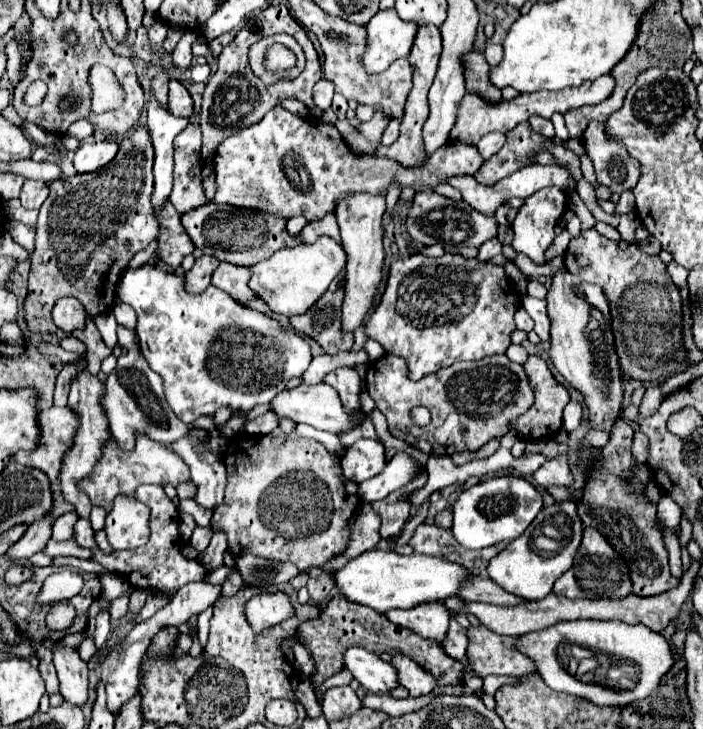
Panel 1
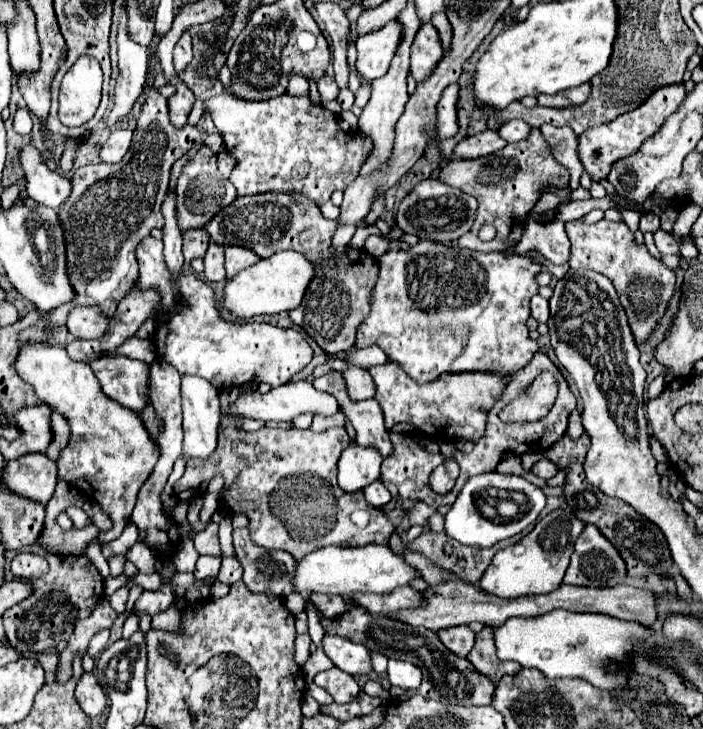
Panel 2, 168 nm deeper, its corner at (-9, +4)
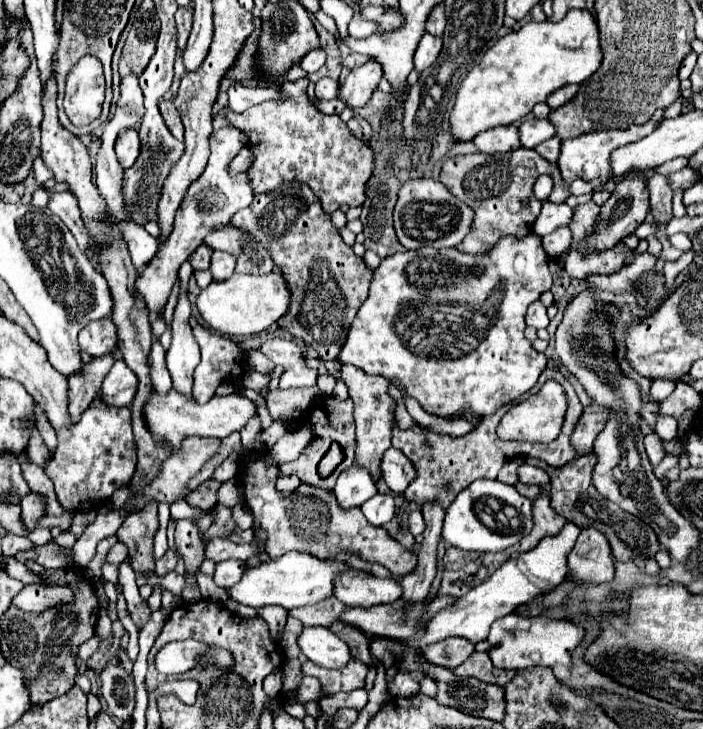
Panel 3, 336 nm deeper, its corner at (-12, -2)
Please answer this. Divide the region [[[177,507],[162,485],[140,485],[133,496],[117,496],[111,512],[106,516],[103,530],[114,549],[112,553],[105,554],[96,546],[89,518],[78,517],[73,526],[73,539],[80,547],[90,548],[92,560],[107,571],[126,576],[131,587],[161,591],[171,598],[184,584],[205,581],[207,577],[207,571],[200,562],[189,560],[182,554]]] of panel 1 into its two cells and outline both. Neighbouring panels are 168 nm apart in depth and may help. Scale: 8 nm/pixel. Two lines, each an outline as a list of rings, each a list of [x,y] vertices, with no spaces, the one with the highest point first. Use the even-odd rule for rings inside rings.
[[[140,485],[134,491],[134,496],[139,502],[148,506],[150,512],[149,537],[146,544],[135,549],[113,551],[105,554],[95,543],[95,534],[90,526],[89,518],[79,518],[73,526],[73,539],[80,547],[90,548],[95,560],[110,573],[120,574],[128,578],[131,587],[137,589],[157,590],[168,597],[176,595],[180,587],[186,583],[205,581],[207,571],[197,560],[189,560],[183,556],[181,547],[182,541],[178,533],[178,506],[173,504],[162,485]]]
[[[117,496],[106,516],[104,532],[114,551],[135,549],[148,542],[150,512],[133,496]]]

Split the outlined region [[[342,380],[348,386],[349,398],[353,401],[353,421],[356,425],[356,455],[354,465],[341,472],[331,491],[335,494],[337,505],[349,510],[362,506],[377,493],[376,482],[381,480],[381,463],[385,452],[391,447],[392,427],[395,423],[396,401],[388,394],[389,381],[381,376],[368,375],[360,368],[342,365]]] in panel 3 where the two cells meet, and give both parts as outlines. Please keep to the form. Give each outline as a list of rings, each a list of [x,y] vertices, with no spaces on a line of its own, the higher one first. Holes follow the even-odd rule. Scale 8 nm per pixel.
[[[342,365],[342,380],[348,386],[349,398],[353,401],[353,421],[356,425],[356,455],[354,465],[365,469],[374,483],[381,480],[381,463],[385,452],[391,447],[392,427],[395,423],[396,401],[388,394],[389,381],[381,376],[368,375],[360,368]]]
[[[355,465],[338,475],[331,491],[335,494],[337,505],[344,510],[362,506],[377,493],[369,473]]]

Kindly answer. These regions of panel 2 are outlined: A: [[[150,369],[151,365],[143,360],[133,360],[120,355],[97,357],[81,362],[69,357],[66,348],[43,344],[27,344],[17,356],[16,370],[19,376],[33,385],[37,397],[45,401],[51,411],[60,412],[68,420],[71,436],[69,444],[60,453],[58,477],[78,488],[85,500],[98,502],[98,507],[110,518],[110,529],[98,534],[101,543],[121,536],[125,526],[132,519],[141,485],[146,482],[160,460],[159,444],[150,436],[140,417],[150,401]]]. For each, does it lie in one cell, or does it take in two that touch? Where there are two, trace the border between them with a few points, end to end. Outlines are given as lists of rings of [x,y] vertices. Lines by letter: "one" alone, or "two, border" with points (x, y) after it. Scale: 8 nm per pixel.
A: two, border (84, 362), (92, 370), (101, 390), (107, 396), (140, 414)

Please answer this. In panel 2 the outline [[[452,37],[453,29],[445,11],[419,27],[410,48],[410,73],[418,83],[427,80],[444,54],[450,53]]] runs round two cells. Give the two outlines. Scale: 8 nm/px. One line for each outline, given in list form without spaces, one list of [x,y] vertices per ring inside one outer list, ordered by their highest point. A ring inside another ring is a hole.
[[[443,11],[434,15],[430,23],[435,26],[435,29],[437,29],[437,33],[439,33],[439,36],[441,37],[444,53],[450,53],[453,29],[449,20],[447,19],[446,12]]]
[[[431,23],[422,24],[410,48],[410,73],[418,83],[433,74],[444,56],[442,40]]]

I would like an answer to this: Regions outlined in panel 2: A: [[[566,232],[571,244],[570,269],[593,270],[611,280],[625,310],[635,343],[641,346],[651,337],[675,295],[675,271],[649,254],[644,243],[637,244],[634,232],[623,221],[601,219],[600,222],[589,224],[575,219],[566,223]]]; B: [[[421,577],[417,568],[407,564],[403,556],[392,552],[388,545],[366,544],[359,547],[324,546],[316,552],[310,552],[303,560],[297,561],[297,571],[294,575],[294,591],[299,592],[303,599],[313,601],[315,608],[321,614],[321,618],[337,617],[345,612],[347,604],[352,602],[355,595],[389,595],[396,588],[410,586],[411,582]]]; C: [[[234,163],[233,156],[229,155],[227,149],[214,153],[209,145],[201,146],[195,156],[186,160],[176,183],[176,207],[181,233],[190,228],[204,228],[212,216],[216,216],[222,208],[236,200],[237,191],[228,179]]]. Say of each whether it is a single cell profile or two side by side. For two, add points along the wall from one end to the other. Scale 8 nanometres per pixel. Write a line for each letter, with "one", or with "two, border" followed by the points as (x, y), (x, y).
A: one
B: two, border (310, 598), (309, 596), (313, 592), (319, 592), (338, 594), (348, 602)
C: two, border (216, 153), (217, 169), (227, 179)

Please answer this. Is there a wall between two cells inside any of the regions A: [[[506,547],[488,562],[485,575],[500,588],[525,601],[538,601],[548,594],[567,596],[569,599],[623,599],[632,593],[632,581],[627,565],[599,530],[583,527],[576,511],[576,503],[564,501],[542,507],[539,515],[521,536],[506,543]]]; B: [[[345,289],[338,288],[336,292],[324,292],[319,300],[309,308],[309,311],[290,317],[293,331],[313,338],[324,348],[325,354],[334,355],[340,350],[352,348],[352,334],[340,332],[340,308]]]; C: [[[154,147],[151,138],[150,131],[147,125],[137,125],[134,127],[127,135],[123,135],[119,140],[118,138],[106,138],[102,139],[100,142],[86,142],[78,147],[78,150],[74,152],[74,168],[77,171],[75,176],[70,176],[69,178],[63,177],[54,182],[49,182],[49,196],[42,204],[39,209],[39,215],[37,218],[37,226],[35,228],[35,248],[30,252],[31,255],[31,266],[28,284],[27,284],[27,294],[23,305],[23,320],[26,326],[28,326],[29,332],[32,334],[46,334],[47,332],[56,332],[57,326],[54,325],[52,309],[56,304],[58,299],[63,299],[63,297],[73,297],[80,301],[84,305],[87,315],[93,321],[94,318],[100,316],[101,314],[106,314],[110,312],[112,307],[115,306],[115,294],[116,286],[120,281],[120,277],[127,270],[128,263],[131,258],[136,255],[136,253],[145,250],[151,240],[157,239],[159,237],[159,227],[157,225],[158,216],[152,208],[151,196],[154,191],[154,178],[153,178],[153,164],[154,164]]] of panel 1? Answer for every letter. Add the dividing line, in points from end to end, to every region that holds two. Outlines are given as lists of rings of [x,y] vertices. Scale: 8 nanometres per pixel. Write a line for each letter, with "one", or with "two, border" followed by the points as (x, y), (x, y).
A: two, border (583, 527), (581, 540), (572, 558), (571, 566), (555, 580), (552, 587), (553, 592)
B: one
C: two, border (119, 140), (118, 149), (109, 162), (93, 171), (77, 173)

